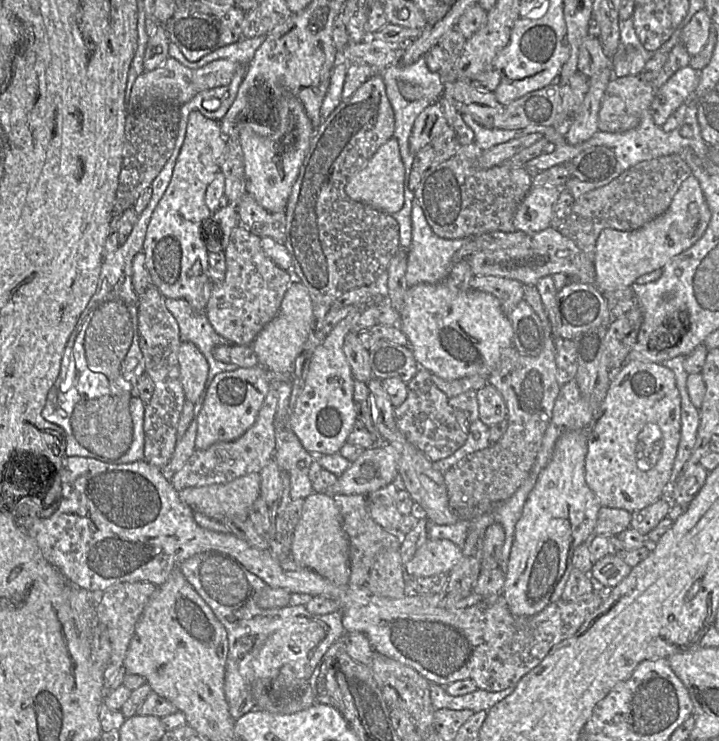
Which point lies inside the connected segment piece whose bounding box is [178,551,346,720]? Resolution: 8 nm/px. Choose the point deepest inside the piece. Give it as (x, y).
(261, 641)

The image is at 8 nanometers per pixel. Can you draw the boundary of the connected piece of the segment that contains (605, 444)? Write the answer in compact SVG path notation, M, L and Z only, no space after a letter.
M627 360L611 380L590 424L582 429L587 442L585 481L602 507L630 513L662 497L670 480L681 432L681 397L674 373L660 364Z

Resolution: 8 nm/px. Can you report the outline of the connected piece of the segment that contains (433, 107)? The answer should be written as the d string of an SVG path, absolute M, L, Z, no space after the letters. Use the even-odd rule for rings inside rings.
M431 103L416 118L409 140L409 149L416 154L436 139L447 126L447 120L438 103Z

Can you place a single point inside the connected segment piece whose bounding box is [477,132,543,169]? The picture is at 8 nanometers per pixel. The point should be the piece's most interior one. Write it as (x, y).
(495, 156)

